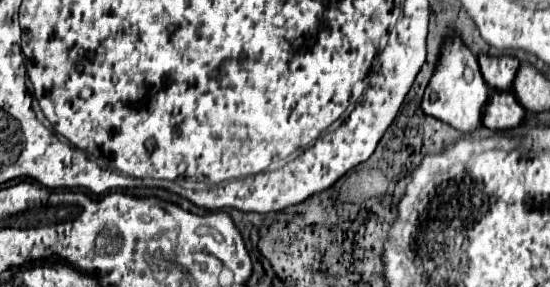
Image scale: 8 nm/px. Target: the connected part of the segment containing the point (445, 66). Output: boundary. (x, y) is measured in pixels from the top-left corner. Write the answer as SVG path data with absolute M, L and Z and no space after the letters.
M459 39L447 41L441 51L439 65L431 77L431 83L423 95L423 105L421 105L423 111L427 115L433 115L449 123L451 127L463 133L473 133L483 127L483 115L485 115L489 97L491 97L491 89L481 75L477 57L469 49L465 49Z

